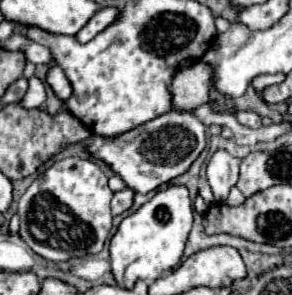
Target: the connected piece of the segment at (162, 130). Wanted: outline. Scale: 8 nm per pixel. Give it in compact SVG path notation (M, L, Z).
M170 110L146 124L140 124L128 132L112 138L90 134L86 150L94 158L108 164L116 176L124 180L128 188L140 194L148 194L172 178L184 174L190 164L200 156L206 146L206 126L192 112Z

